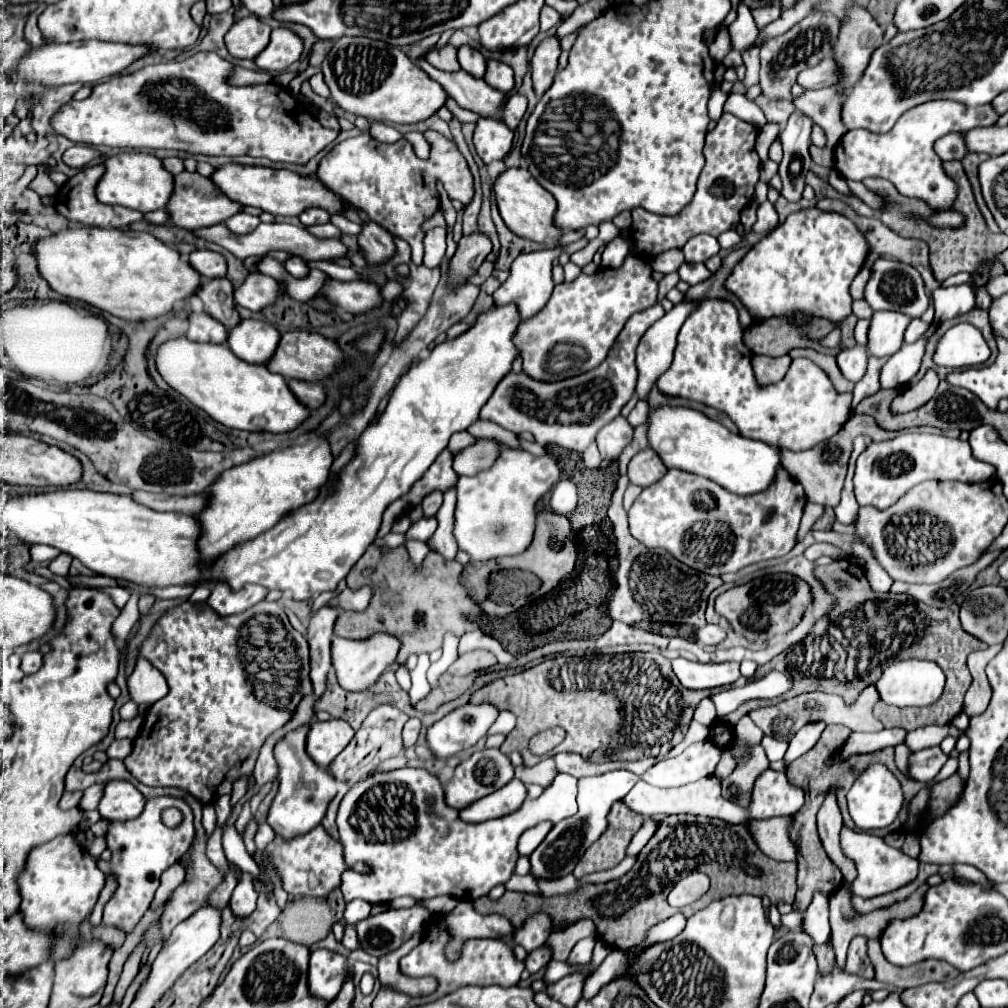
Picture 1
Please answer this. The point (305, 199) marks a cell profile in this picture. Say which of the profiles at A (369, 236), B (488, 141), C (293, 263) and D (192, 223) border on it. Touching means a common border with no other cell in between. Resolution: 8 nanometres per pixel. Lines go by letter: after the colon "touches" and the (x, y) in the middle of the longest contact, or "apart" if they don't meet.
A: apart
B: apart
C: apart
D: touches (223, 193)

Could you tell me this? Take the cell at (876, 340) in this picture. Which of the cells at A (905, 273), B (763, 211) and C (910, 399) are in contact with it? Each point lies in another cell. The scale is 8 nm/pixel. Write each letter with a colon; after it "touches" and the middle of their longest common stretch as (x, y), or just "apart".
A: touches (895, 311)
B: apart
C: apart

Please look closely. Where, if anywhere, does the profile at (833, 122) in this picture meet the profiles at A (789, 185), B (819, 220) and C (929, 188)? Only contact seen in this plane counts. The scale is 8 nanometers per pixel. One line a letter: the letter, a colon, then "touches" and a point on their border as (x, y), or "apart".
A: touches (807, 115)
B: apart
C: touches (839, 139)

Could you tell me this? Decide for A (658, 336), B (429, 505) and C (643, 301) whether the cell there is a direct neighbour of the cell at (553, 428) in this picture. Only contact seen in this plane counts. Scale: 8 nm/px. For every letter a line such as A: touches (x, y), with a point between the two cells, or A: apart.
A: touches (636, 348)
B: apart
C: touches (595, 367)

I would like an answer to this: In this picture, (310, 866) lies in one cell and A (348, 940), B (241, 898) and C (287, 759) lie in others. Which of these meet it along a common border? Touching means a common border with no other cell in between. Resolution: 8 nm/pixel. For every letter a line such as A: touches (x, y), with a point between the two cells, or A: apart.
A: apart
B: touches (253, 886)
C: touches (297, 835)

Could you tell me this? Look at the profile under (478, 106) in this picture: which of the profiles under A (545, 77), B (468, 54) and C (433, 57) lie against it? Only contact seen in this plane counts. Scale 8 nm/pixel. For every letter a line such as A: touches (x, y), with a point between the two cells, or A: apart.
A: apart
B: touches (471, 73)
C: touches (438, 68)

